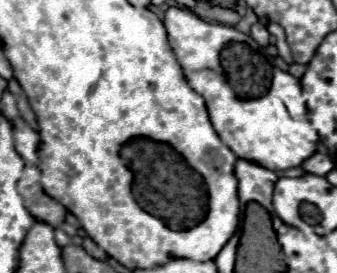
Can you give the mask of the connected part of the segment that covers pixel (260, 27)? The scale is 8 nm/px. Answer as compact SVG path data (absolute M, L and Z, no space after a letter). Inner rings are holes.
M258 21L258 23L252 25L250 35L252 35L252 39L256 39L256 43L258 43L260 47L268 47L268 37L270 37L270 33L268 33L268 29L266 29L266 25L264 25L262 21Z

